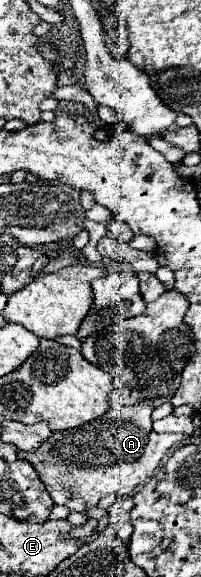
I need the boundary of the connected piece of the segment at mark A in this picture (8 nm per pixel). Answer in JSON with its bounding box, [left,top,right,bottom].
[19,404,185,512]

